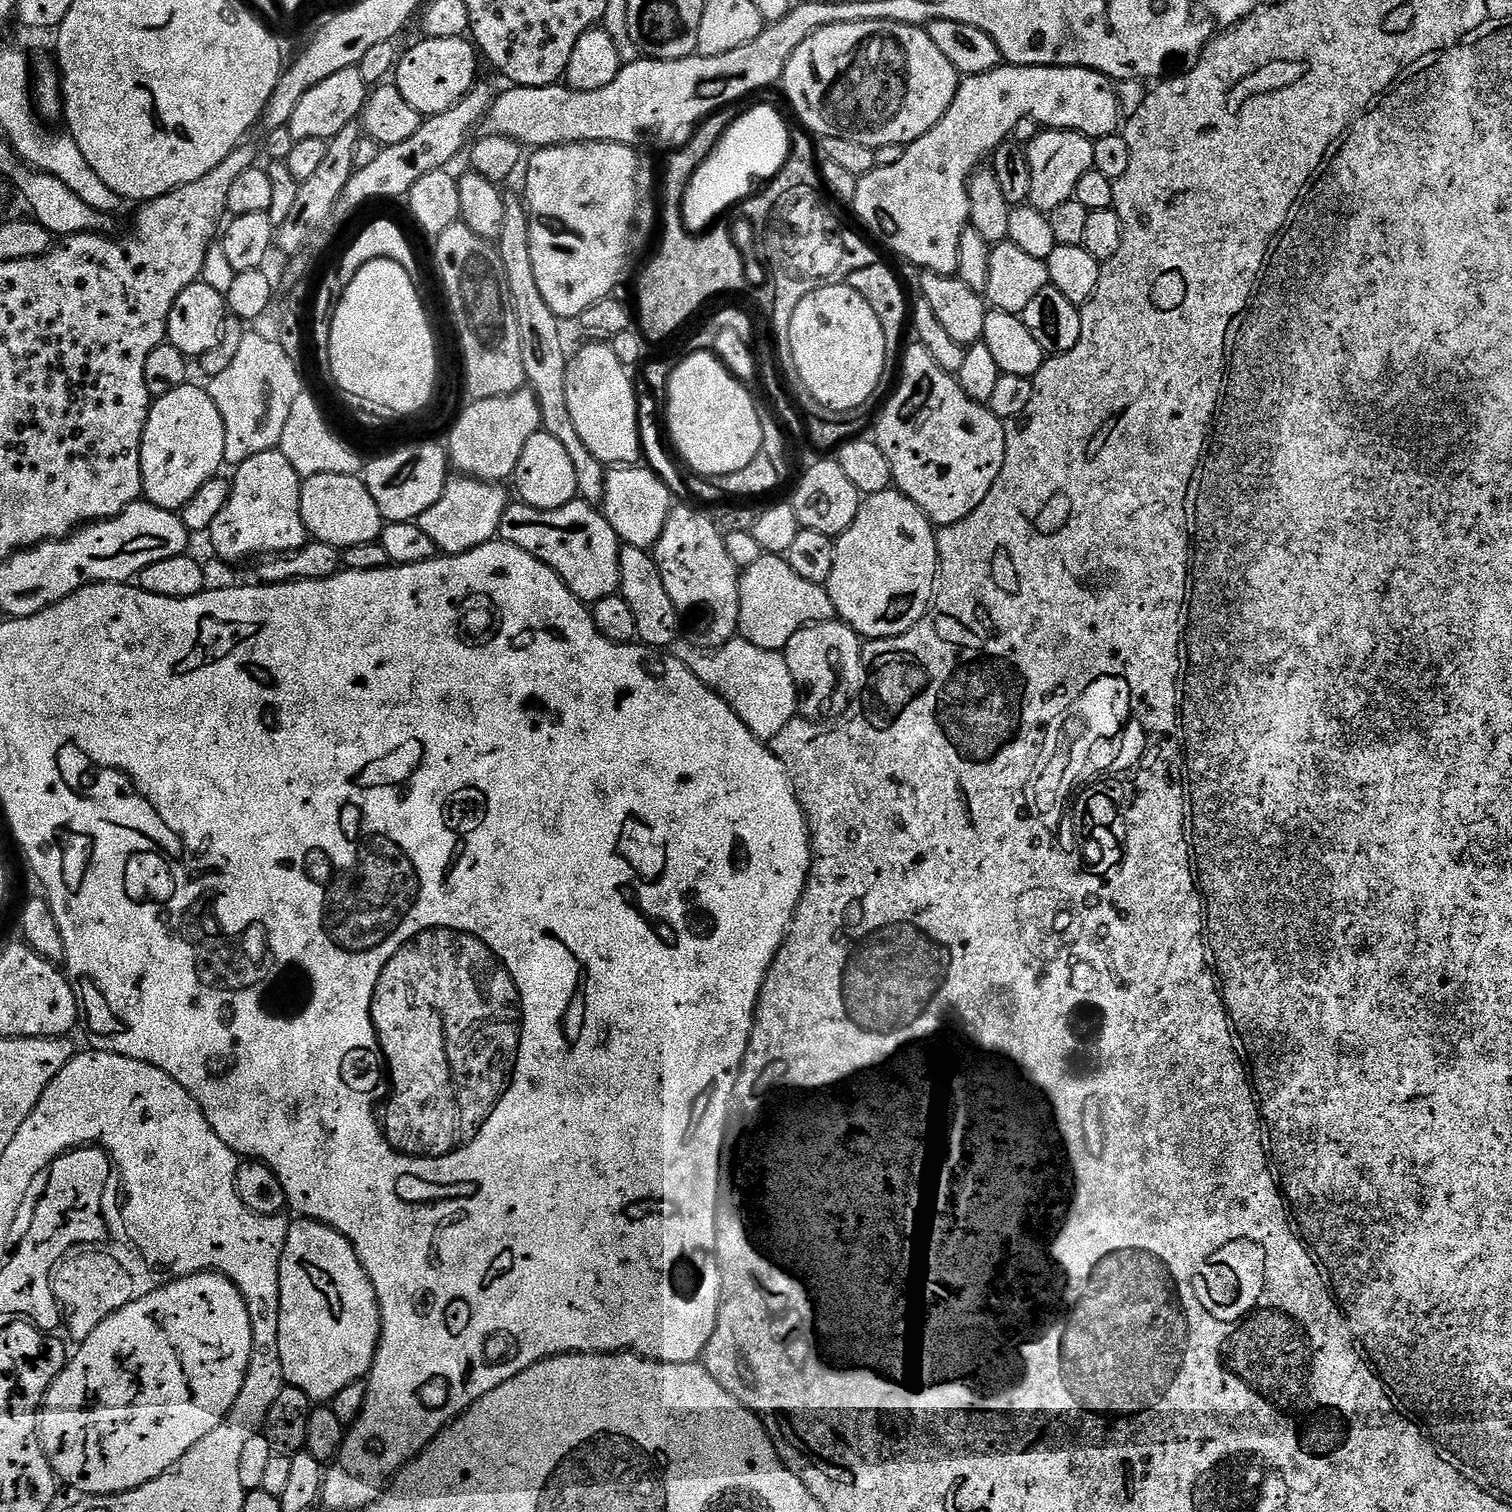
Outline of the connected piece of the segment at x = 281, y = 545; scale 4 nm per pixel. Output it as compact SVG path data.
M279 450L254 454L242 462L231 477L232 496L222 514L214 518L210 529L215 555L219 559L237 562L255 552L291 554L309 543L310 537L300 513L301 476Z

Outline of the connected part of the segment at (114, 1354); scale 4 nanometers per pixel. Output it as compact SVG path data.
M201 1270L192 1276L181 1276L169 1279L161 1288L153 1288L144 1296L137 1296L122 1310L110 1314L98 1330L94 1330L73 1351L68 1364L57 1371L56 1378L47 1390L48 1412L44 1412L44 1446L48 1447L48 1456L52 1456L52 1469L61 1485L69 1484L76 1492L84 1492L85 1497L119 1496L128 1491L128 1460L136 1460L135 1486L146 1486L154 1478L166 1474L182 1459L190 1449L198 1446L210 1430L214 1430L230 1414L234 1402L238 1402L238 1394L242 1394L242 1386L246 1382L248 1367L252 1361L252 1323L246 1302L234 1286L215 1270Z

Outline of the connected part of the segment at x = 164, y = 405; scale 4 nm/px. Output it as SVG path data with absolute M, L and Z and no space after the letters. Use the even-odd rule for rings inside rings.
M195 383L183 384L170 394L153 399L148 410L148 421L144 427L144 437L140 443L140 469L144 490L143 499L162 510L179 513L206 486L206 482L225 467L224 451L226 450L226 428L217 406L203 387L195 388Z

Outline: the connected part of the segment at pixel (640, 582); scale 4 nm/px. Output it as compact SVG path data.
M624 544L620 550L620 591L630 606L636 623L639 643L657 650L671 649L682 632L680 615L676 612L666 586L662 586L662 574L656 565L655 555L647 548Z

